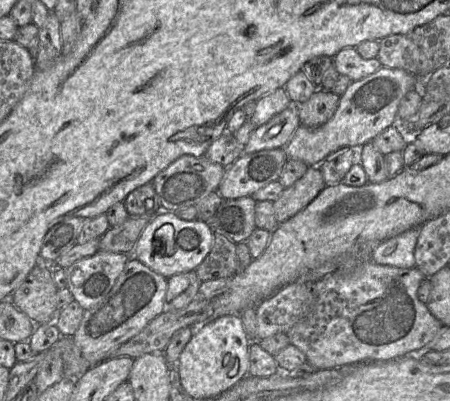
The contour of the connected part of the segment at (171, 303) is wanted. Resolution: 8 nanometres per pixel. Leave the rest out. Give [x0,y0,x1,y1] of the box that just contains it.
[165,270,201,310]

